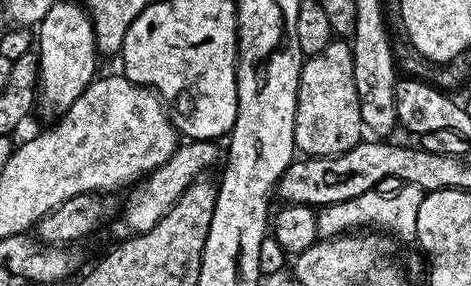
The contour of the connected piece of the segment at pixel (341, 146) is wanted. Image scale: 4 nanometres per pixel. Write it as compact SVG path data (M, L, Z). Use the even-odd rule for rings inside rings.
M333 39L317 55L306 58L297 87L297 115L295 116L295 147L309 157L332 157L349 151L364 140L365 130L361 107L357 99L357 83L353 79L353 55L350 44L343 39Z

